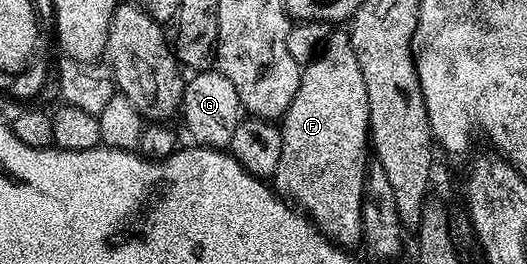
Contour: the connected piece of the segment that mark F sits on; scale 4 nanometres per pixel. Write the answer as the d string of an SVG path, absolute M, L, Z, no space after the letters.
M333 30L325 41L323 49L303 66L298 83L298 91L290 103L290 107L284 112L279 122L282 135L282 155L278 158L278 167L274 178L274 188L281 197L287 199L300 212L328 238L334 245L352 247L348 245L361 244L364 235L362 223L362 195L364 194L364 175L370 164L370 134L368 132L368 96L366 95L366 82L362 80L362 67L358 67L358 55L354 55L351 34L347 31Z

